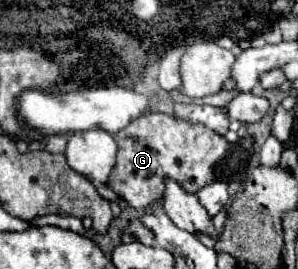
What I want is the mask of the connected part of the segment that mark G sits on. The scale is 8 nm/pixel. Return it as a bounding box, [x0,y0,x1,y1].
[108,113,230,209]

